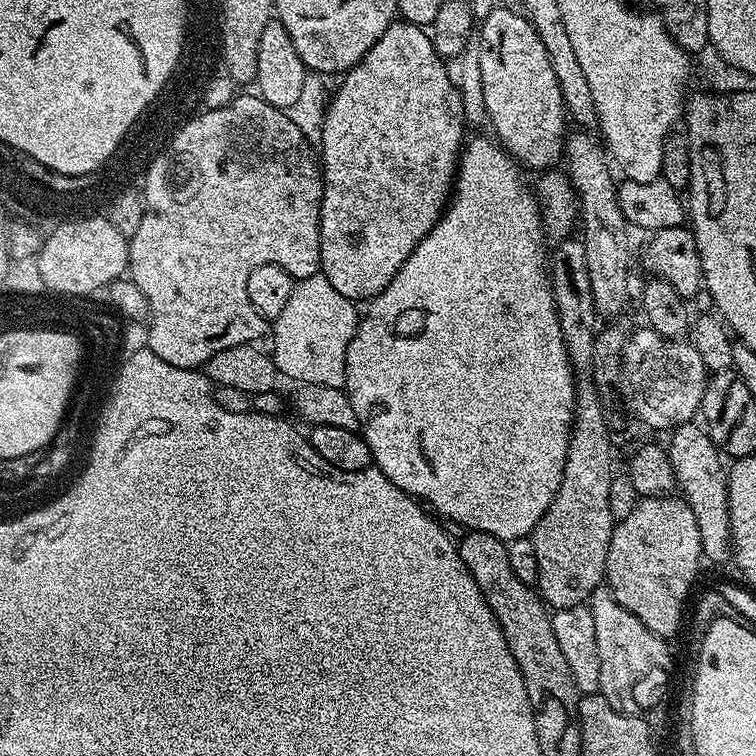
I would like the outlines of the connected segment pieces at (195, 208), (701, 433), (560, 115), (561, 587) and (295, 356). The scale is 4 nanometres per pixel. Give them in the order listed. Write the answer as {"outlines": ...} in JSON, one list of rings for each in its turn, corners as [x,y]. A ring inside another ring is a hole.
{"outlines":[[[[258,94],[252,96],[237,95],[231,104],[222,109],[210,109],[201,111],[201,116],[187,119],[184,122],[184,132],[176,137],[168,152],[161,156],[152,168],[151,176],[148,176],[148,204],[150,211],[147,219],[143,219],[138,230],[127,241],[128,247],[128,271],[127,275],[146,294],[148,303],[147,329],[148,340],[160,356],[170,362],[175,368],[199,369],[218,350],[230,350],[230,346],[242,346],[243,344],[256,344],[260,339],[267,337],[270,332],[269,321],[264,319],[254,306],[250,306],[250,297],[246,295],[246,282],[250,274],[258,266],[281,263],[280,252],[288,248],[288,228],[296,228],[296,256],[300,260],[320,259],[320,203],[324,193],[324,173],[321,161],[318,159],[317,149],[308,141],[308,136],[291,120],[289,113],[283,108],[270,106]]],[[[699,423],[682,424],[671,433],[671,436],[672,441],[667,441],[666,444],[670,466],[674,466],[674,478],[679,495],[690,506],[694,522],[698,522],[698,538],[704,539],[704,548],[708,550],[704,560],[712,564],[724,564],[727,560],[729,563],[734,545],[730,526],[726,464],[723,464],[725,461],[722,459],[722,453]]],[[[502,6],[494,7],[490,15],[479,21],[478,35],[484,115],[490,124],[492,120],[492,128],[496,131],[495,139],[500,147],[525,169],[548,170],[559,165],[564,155],[564,141],[570,132],[570,117],[564,106],[554,66],[550,66],[550,54],[546,54],[546,46],[542,46],[542,38],[538,38],[534,26],[524,15],[516,10],[511,12]]],[[[561,239],[557,243],[560,245],[557,246],[556,253],[551,253],[550,283],[554,306],[560,319],[562,338],[568,347],[568,357],[576,378],[576,412],[572,415],[572,433],[568,439],[566,466],[562,474],[562,482],[558,486],[558,494],[554,494],[546,514],[542,514],[542,518],[536,523],[536,528],[530,537],[534,542],[534,551],[538,554],[538,578],[535,587],[538,589],[540,599],[552,610],[573,608],[584,604],[592,593],[605,583],[604,571],[608,568],[606,554],[614,527],[614,521],[610,514],[610,482],[614,475],[614,469],[612,469],[614,445],[609,437],[608,423],[604,417],[605,405],[592,380],[598,313],[594,306],[594,290],[590,290],[590,269],[586,266],[586,250],[583,239],[572,239]]],[[[322,274],[296,280],[290,294],[290,302],[272,322],[270,340],[274,342],[272,357],[279,375],[284,375],[296,384],[307,383],[308,356],[312,360],[325,360],[328,364],[343,365],[346,350],[356,333],[358,323],[357,305],[347,300]]]]}

